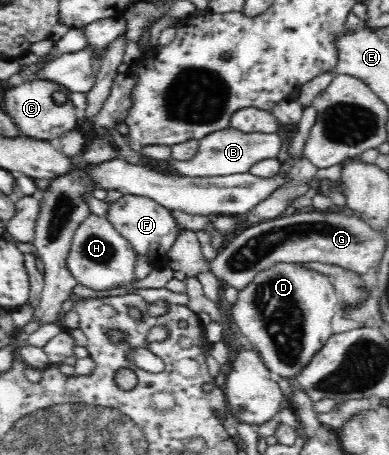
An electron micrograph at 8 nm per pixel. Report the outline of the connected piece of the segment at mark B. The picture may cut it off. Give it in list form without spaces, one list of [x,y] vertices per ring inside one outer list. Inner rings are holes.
[[[227,127],[199,139],[197,153],[191,161],[177,161],[170,158],[169,165],[180,175],[191,177],[243,174],[249,172],[250,167],[262,159],[275,159],[280,145],[281,139],[275,133],[244,133],[239,129]]]

